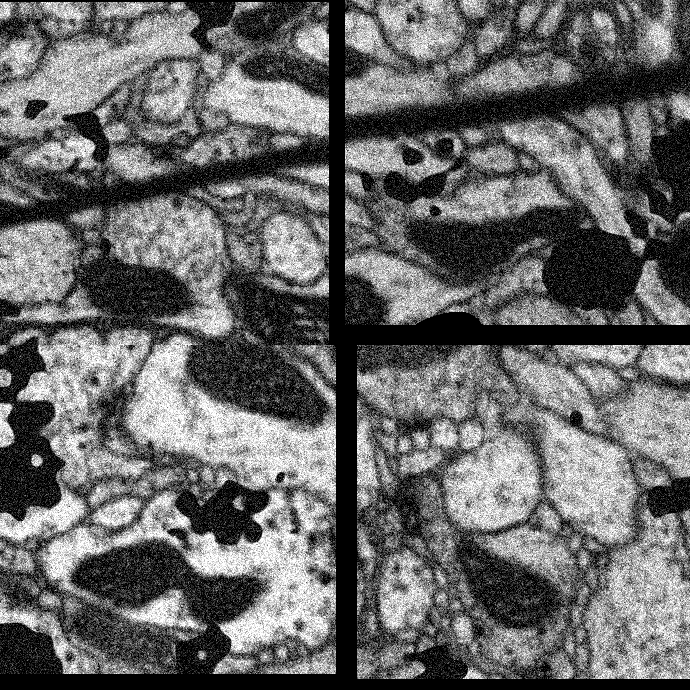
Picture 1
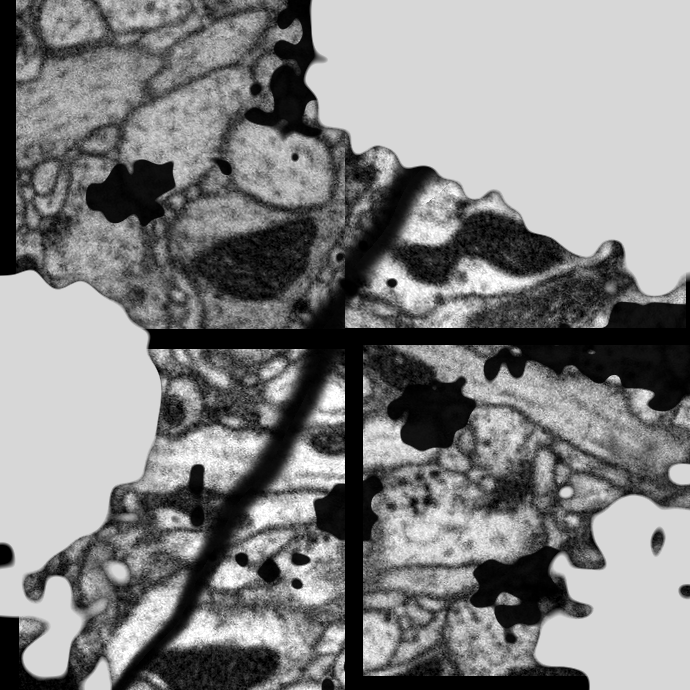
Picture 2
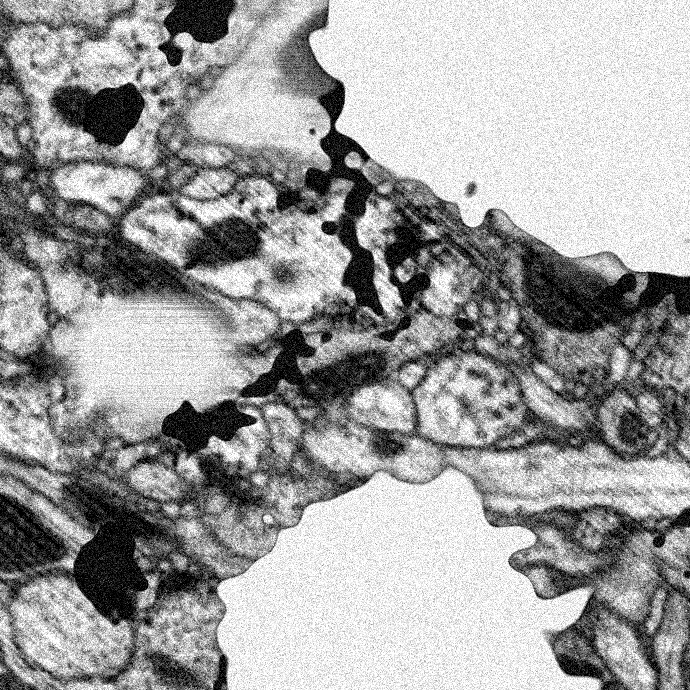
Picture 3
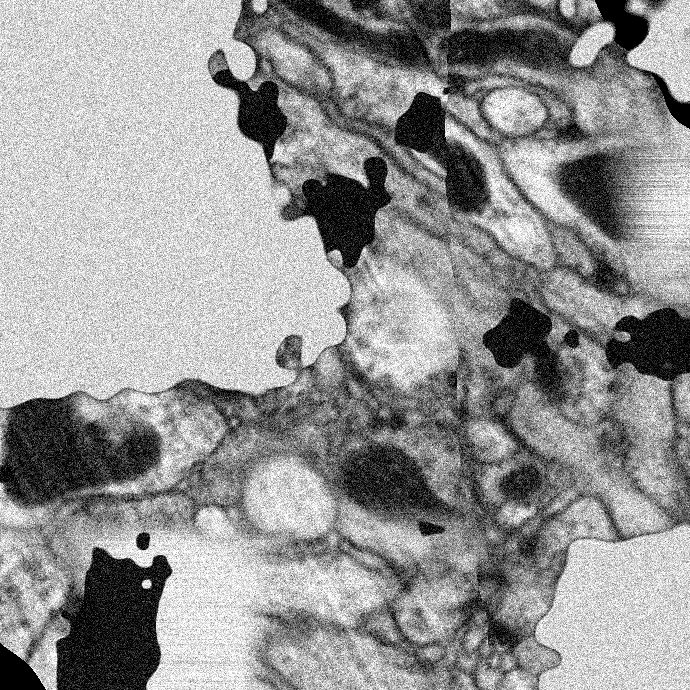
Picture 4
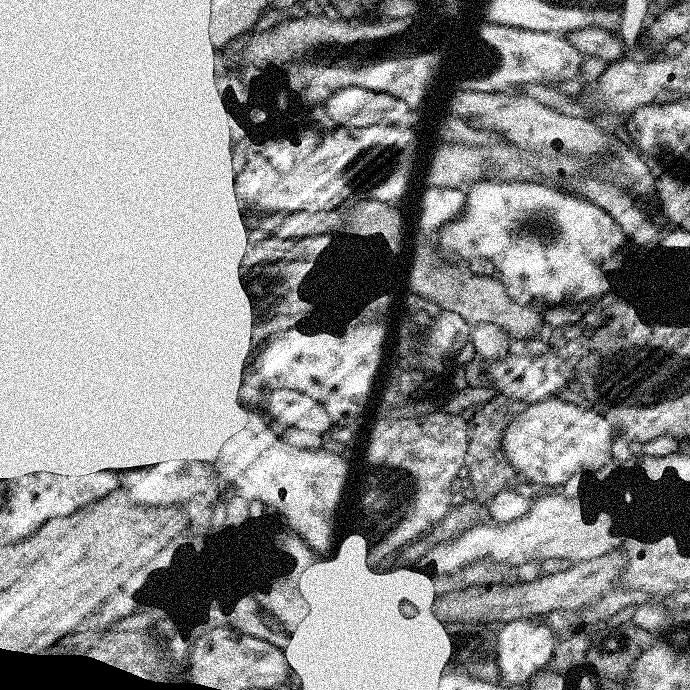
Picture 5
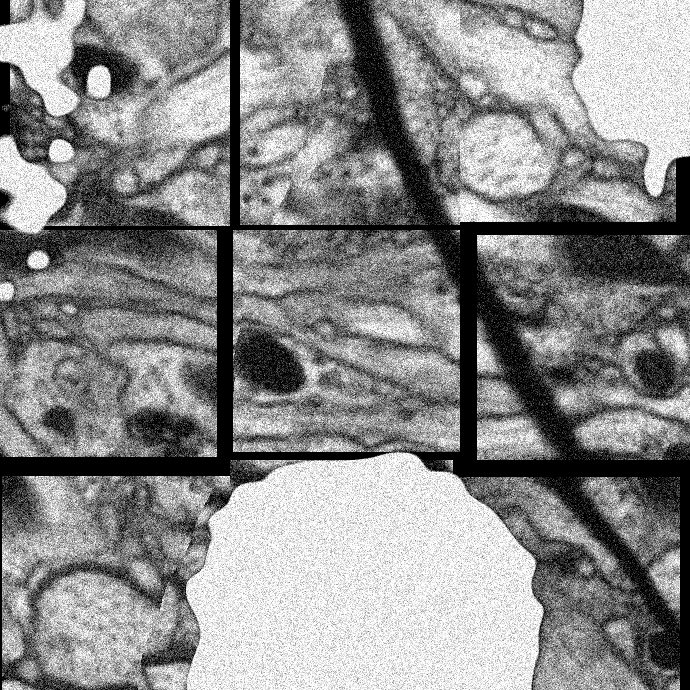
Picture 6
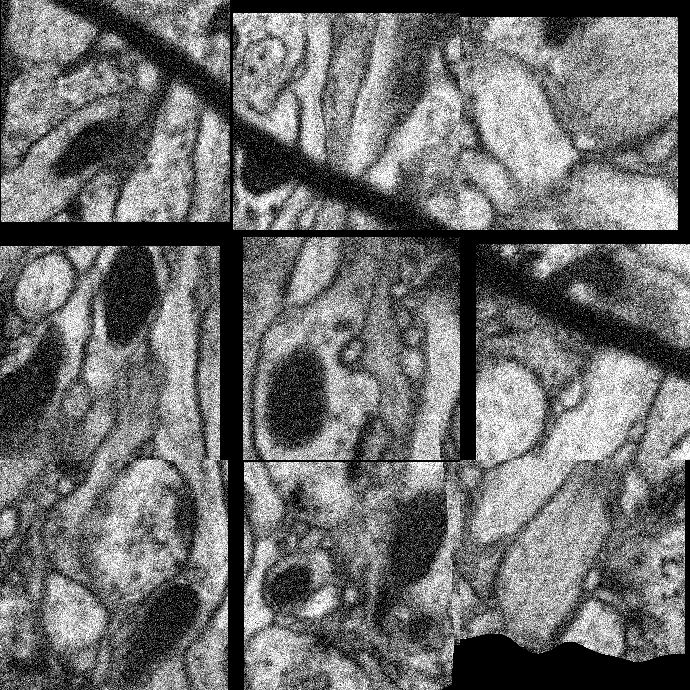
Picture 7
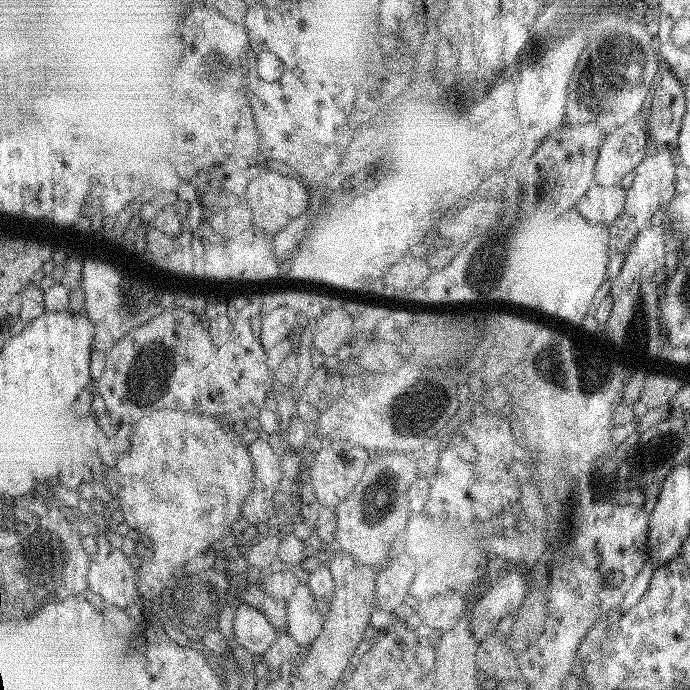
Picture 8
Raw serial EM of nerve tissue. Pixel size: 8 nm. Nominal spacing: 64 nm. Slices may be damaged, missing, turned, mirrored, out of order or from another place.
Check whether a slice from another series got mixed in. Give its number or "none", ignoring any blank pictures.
8

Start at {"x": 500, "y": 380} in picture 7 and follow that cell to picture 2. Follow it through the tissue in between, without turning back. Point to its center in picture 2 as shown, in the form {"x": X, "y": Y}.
{"x": 276, "y": 166}

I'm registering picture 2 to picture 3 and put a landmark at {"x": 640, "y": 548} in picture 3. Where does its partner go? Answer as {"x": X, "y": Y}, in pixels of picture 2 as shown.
{"x": 149, "y": 521}

